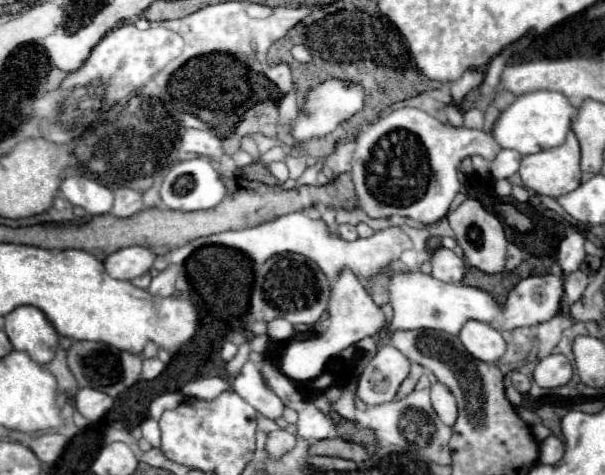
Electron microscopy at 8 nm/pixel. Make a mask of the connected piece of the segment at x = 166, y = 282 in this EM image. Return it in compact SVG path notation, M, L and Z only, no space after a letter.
M168 265L164 271L160 271L160 273L152 279L152 283L150 283L148 291L150 291L152 295L168 297L168 295L172 295L172 293L174 293L176 277L178 277L178 269L176 269L176 265Z

